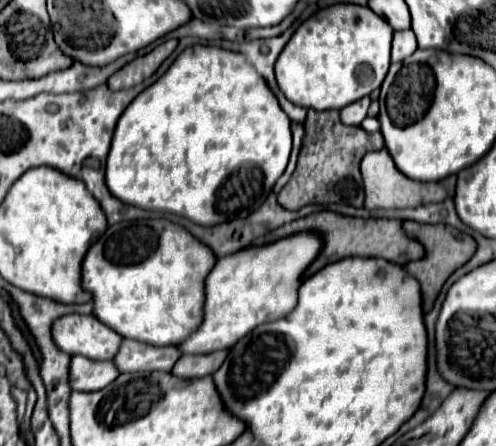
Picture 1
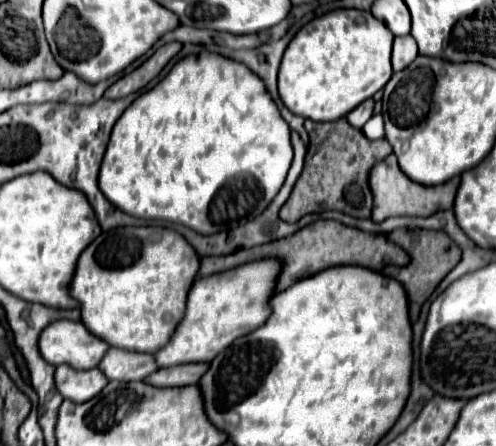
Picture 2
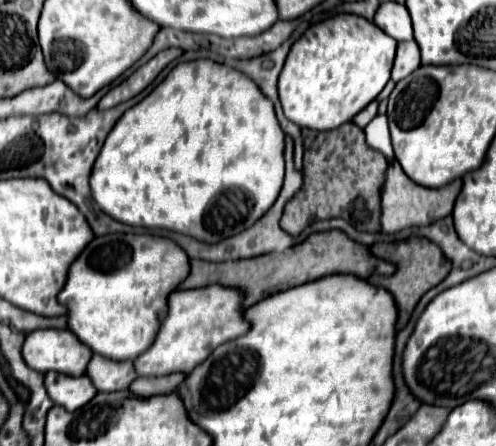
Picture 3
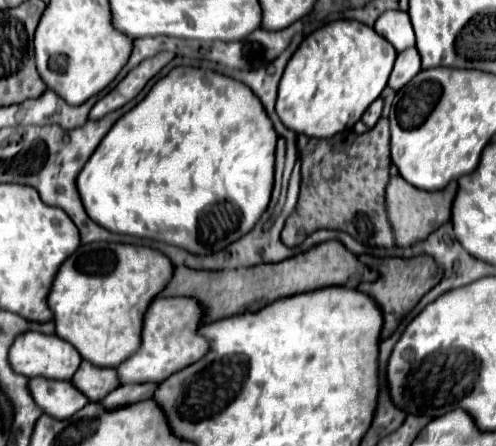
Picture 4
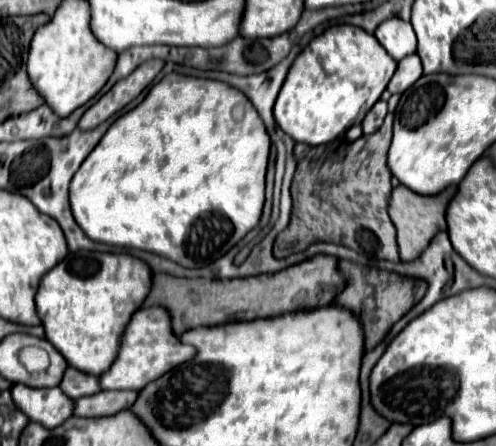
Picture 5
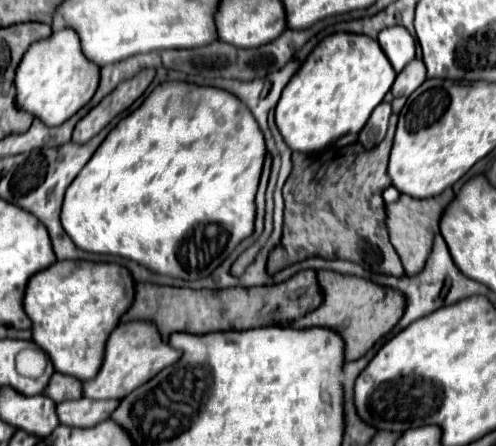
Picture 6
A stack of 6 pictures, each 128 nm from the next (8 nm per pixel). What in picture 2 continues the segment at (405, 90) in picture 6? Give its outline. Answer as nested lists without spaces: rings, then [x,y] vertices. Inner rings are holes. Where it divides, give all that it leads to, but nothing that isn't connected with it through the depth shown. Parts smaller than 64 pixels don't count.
[[[412,36],[394,38],[394,50],[392,50],[394,72],[408,68],[408,64],[412,64],[416,56],[418,56],[418,46],[416,46],[416,40]]]

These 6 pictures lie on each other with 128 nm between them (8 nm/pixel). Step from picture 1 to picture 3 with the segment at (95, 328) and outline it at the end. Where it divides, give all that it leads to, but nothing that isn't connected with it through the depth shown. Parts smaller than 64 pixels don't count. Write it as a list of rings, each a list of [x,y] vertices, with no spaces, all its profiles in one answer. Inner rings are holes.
[[[34,330],[22,346],[24,362],[36,372],[60,372],[68,376],[84,374],[92,352],[66,330]]]

